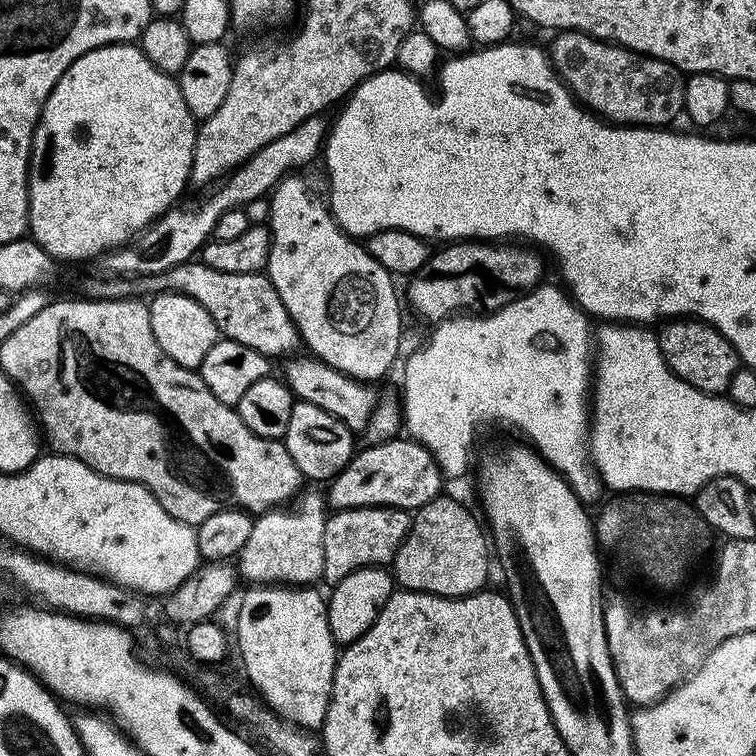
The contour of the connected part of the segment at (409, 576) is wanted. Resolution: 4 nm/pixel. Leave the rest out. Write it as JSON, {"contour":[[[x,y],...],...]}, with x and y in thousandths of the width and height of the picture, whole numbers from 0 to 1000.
{"contour":[[[591,653],[549,673],[537,712],[516,747],[522,771],[541,783],[567,783],[599,791],[636,782],[646,767],[648,714],[636,689],[631,688]]]}

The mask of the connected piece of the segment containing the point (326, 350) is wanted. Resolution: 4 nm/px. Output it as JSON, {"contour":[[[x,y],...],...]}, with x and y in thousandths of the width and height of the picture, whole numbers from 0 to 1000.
{"contour":[[[394,231],[376,233],[357,254],[360,266],[354,270],[352,300],[360,308],[360,324],[352,362],[397,438],[401,459],[409,460],[406,464],[414,472],[470,503],[499,505],[517,489],[529,466],[532,397],[524,393],[525,372],[487,335],[480,321],[451,304],[435,271],[413,259],[411,246]]]}

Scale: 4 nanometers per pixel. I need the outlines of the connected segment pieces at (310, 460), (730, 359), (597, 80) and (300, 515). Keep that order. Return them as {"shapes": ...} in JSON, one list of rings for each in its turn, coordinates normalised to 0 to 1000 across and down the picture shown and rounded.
{"shapes":[[[[403,529],[388,533],[384,548],[384,563],[378,563],[376,589],[384,595],[384,606],[389,606],[389,616],[394,616],[398,631],[433,638],[450,626],[468,602],[466,593],[468,574],[447,553],[431,548],[431,542],[421,542]]],[[[889,421],[874,439],[870,439],[873,466],[886,489],[902,505],[918,511],[925,519],[940,524],[962,520],[966,500],[981,484],[979,471],[971,458],[942,429],[933,429],[930,423],[919,421]]],[[[742,41],[730,53],[728,78],[735,99],[751,112],[751,120],[778,144],[806,164],[835,167],[837,169],[877,171],[894,152],[905,148],[906,102],[889,85],[876,82],[864,74],[835,69],[813,56],[788,53],[772,42]]],[[[398,649],[390,667],[392,672],[361,672],[335,687],[331,712],[315,737],[316,761],[329,774],[413,775],[427,763],[429,702],[437,681],[430,652]]]]}

